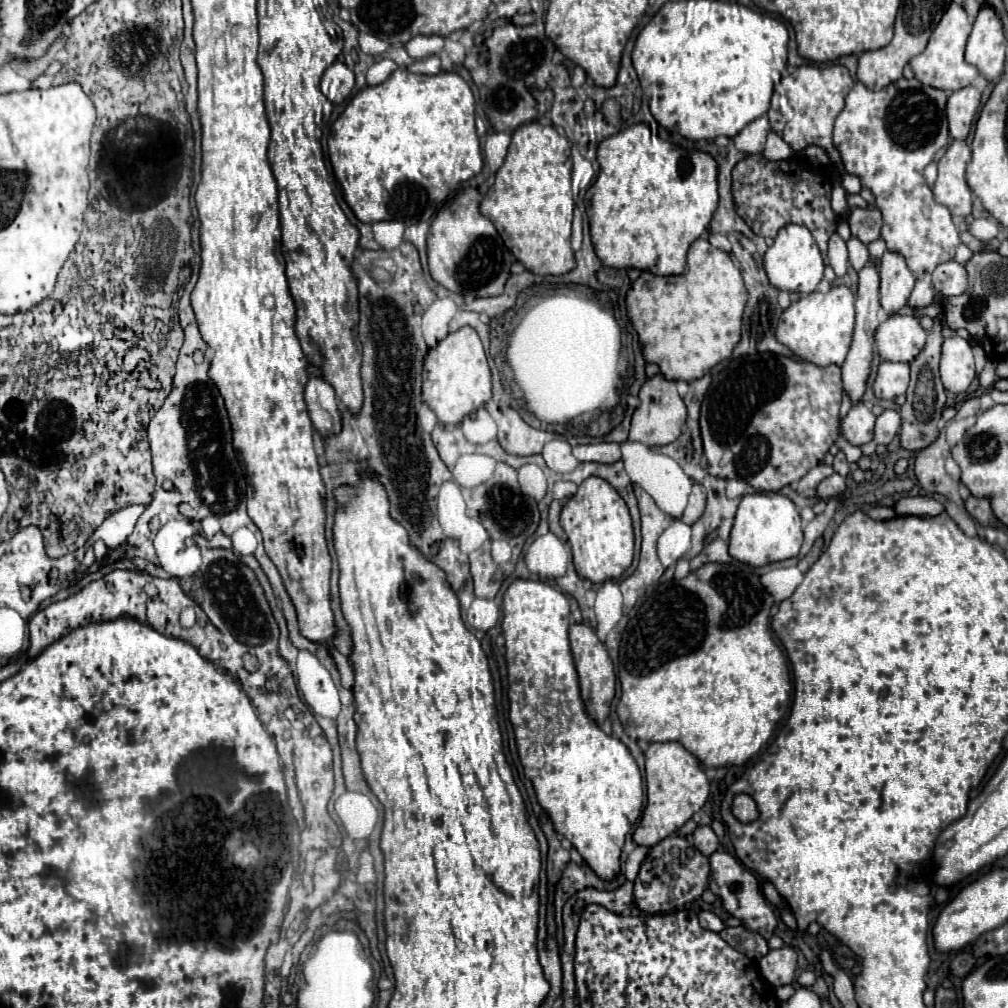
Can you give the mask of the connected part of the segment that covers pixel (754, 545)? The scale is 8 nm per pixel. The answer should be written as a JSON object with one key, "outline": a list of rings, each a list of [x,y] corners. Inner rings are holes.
{"outline":[[[747,494],[741,498],[731,538],[729,538],[729,554],[751,566],[765,566],[769,562],[781,562],[787,558],[795,558],[803,544],[803,524],[797,506],[783,494]]]}

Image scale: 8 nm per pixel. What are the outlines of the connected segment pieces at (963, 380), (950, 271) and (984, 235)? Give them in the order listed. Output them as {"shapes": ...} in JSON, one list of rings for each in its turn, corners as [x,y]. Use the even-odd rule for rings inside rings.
{"shapes":[[[[961,336],[945,338],[941,348],[941,382],[949,392],[965,392],[975,380],[975,362],[971,344]]],[[[955,260],[937,266],[931,276],[933,276],[935,290],[941,292],[945,298],[959,296],[967,290],[967,270],[963,264]]],[[[979,218],[973,224],[969,224],[969,232],[981,242],[989,242],[991,234],[997,234],[997,222],[989,218]]]]}

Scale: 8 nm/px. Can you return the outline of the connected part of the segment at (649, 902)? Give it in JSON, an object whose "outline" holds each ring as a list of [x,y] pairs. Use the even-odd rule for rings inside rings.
{"outline":[[[675,834],[667,836],[651,848],[641,864],[639,876],[635,880],[635,904],[647,914],[679,910],[703,894],[707,888],[709,870],[709,858],[703,856],[687,838]]]}

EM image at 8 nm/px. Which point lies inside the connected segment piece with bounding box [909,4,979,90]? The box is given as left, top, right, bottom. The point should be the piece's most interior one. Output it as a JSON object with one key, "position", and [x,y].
{"position":[941,65]}

